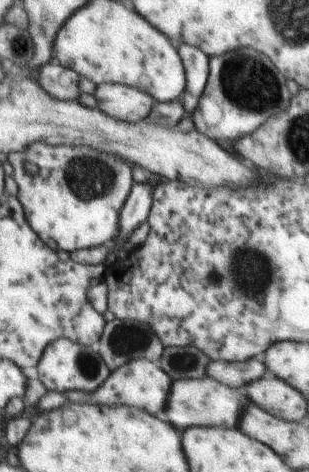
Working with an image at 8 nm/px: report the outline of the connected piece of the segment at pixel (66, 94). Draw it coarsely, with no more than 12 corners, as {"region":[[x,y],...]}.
{"region":[[48,61],[37,82],[52,99],[78,100],[78,75]]}

